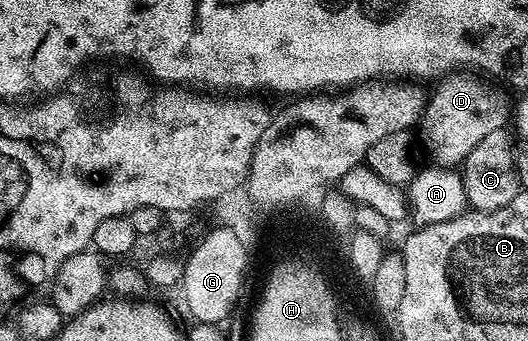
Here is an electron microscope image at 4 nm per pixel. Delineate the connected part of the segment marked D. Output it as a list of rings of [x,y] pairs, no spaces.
[[[451,73],[435,86],[439,87],[434,92],[429,92],[420,127],[426,130],[435,164],[461,165],[488,133],[503,130],[511,122],[512,99],[510,103],[509,97],[494,83],[497,82],[478,73]]]

